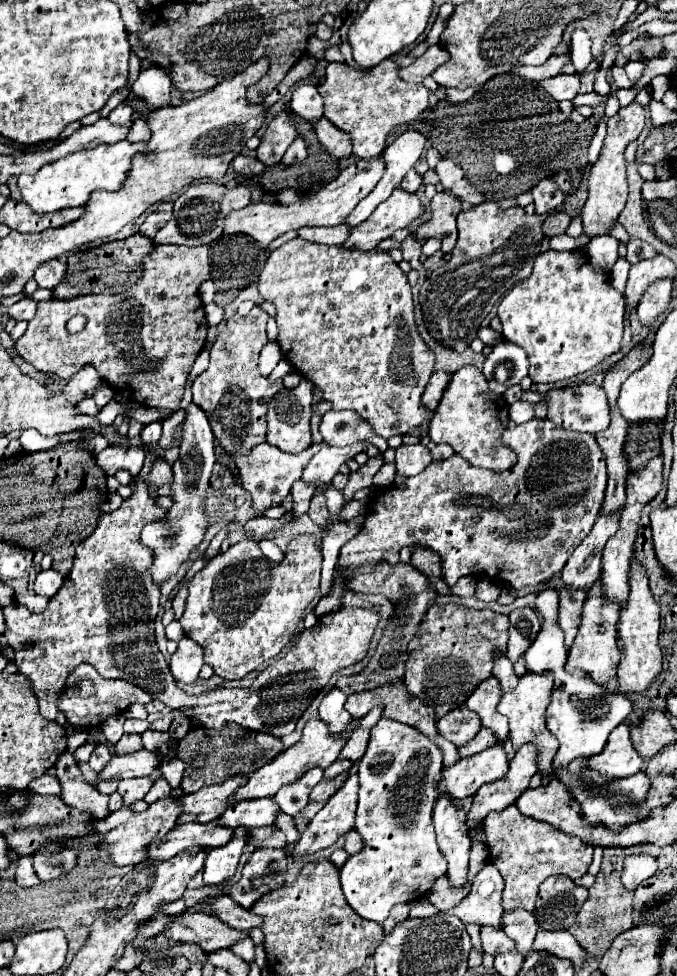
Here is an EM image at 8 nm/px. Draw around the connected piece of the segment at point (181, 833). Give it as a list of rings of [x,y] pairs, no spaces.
[[[194,822],[178,824],[176,828],[172,828],[172,832],[168,832],[164,844],[156,844],[156,848],[152,848],[150,858],[172,858],[178,850],[192,846],[202,846],[208,852],[210,848],[220,848],[228,844],[232,834],[234,834],[232,828],[216,826],[216,822],[206,826]]]

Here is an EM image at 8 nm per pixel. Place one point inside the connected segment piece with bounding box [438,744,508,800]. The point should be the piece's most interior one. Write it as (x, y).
(463, 779)

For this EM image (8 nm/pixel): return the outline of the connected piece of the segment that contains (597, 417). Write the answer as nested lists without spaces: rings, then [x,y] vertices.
[[[568,384],[562,388],[552,388],[544,394],[538,392],[524,392],[522,400],[526,402],[546,402],[548,408],[548,420],[552,420],[556,426],[566,428],[566,430],[576,430],[576,432],[588,432],[588,434],[598,434],[608,428],[610,424],[610,408],[608,408],[608,398],[602,386],[596,384]]]

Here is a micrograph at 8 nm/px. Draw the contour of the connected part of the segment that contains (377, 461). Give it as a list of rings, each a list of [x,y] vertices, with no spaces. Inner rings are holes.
[[[370,458],[368,464],[362,466],[358,472],[350,472],[348,484],[346,484],[346,488],[342,490],[342,494],[346,496],[346,502],[350,502],[352,496],[354,496],[354,492],[358,492],[360,488],[372,486],[372,478],[374,478],[374,474],[380,470],[382,464],[384,464],[382,458]]]

